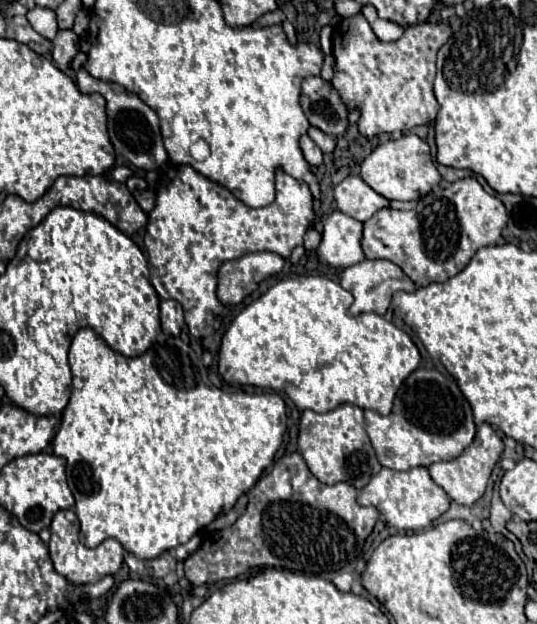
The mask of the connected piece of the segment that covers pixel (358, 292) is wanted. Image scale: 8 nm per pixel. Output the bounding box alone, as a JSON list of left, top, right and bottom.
[340,260,416,314]

